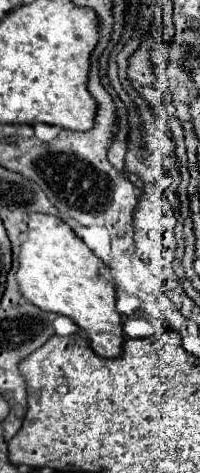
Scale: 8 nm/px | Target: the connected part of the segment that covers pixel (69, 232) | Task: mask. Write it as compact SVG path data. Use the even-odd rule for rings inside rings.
M35 213L29 217L27 239L21 243L17 281L25 299L39 309L71 317L85 333L93 351L115 359L123 351L125 335L121 313L115 307L115 287L99 277L105 263L73 233L73 229L55 215Z

